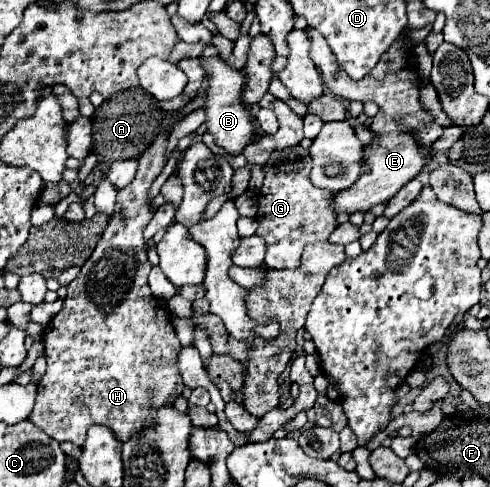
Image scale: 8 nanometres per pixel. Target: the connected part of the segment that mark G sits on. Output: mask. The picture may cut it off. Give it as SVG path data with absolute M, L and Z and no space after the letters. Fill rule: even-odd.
M291 146L283 150L275 150L269 162L279 164L265 164L265 180L259 190L259 228L257 234L265 240L265 266L269 268L297 268L301 252L305 244L327 240L327 236L337 226L335 212L331 212L331 192L317 188L309 180L311 172L311 158L307 150L301 146Z

